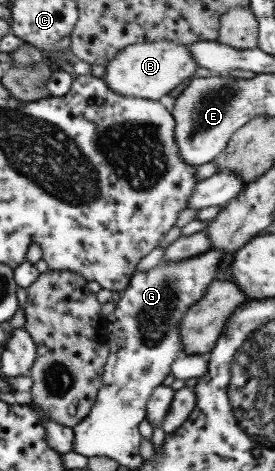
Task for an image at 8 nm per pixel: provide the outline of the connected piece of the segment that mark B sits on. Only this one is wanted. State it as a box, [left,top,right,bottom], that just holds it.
[101,40,197,101]

